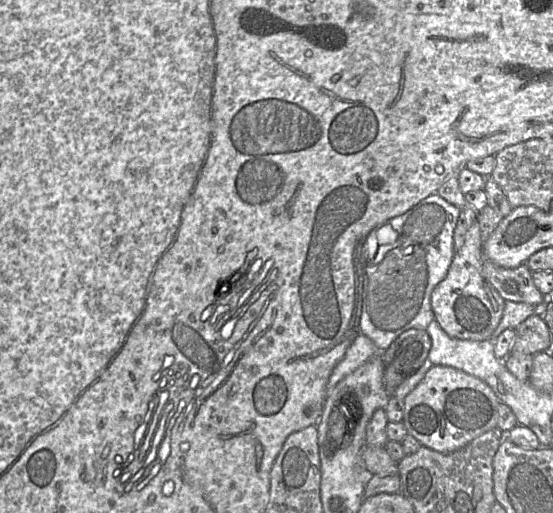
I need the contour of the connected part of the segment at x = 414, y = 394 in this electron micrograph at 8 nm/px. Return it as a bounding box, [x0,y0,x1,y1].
[402,365,501,453]

